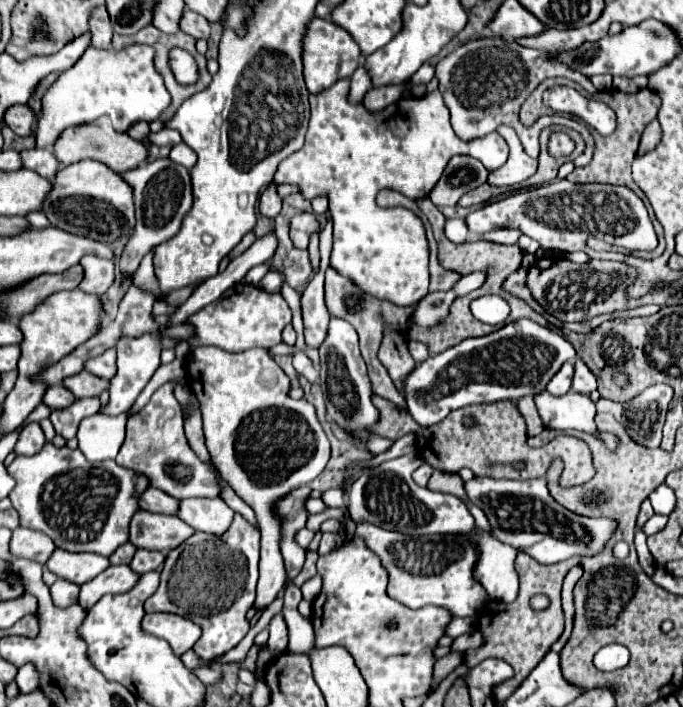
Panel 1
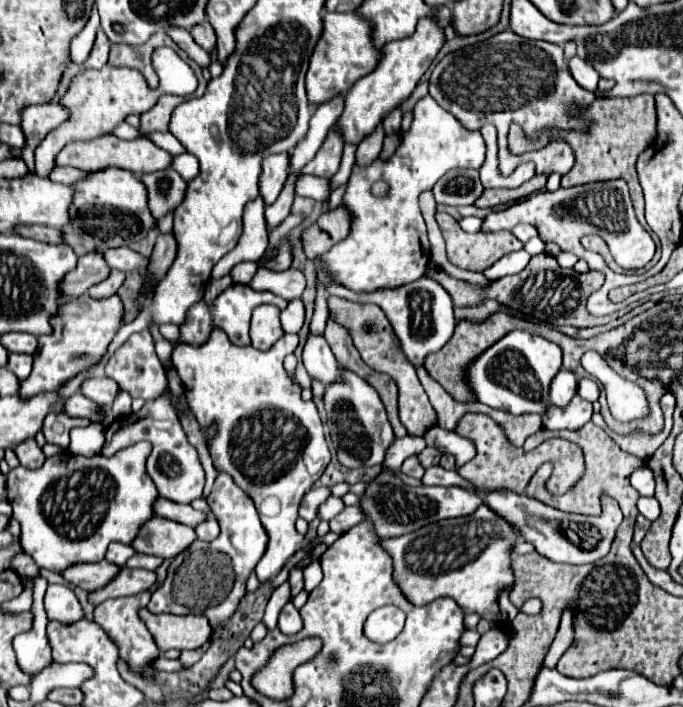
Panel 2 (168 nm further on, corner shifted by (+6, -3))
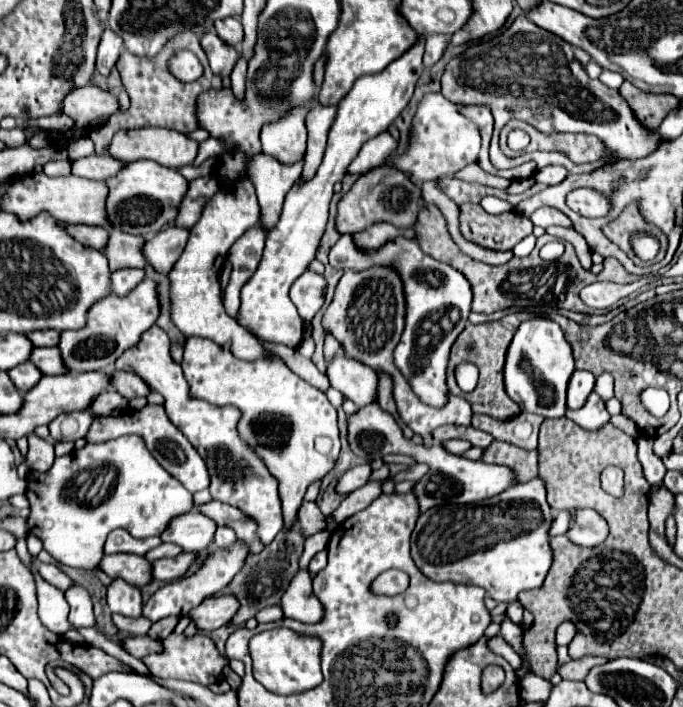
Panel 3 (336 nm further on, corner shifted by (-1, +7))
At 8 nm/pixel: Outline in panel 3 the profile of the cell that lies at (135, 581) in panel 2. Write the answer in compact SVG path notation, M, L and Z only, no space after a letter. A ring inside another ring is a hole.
M183 552L177 558L163 558L157 560L153 564L153 572L157 580L165 580L165 582L173 582L179 580L183 574L187 574L187 570L193 566L193 562L197 560L199 554L195 552Z

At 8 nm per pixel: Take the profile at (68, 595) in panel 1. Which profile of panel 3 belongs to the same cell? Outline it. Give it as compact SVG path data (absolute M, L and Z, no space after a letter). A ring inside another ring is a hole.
M75 584L75 588L69 588L65 592L65 600L71 606L69 612L69 622L73 628L91 628L95 626L95 618L93 618L93 604L89 598L89 592Z

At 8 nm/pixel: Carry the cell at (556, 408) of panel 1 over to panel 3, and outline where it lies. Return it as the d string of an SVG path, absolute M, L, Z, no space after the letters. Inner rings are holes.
M593 392L587 400L587 404L579 410L567 410L565 414L569 420L573 420L575 424L579 424L585 430L601 430L607 422L609 422L609 412L605 408L605 404L601 402L601 398Z

